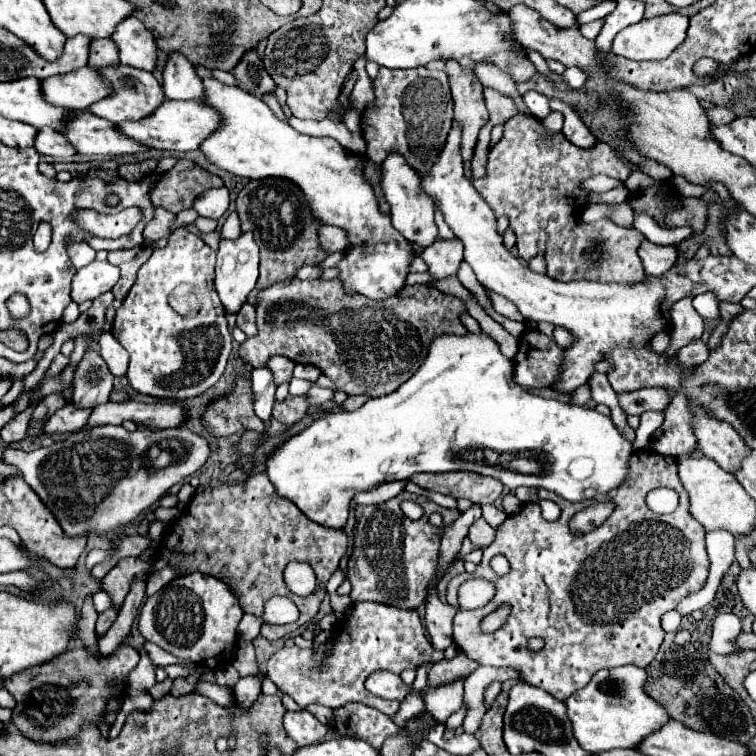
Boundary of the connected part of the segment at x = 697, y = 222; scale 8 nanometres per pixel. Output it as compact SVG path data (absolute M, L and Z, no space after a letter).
M683 198L683 208L669 214L673 226L691 226L693 232L701 232L705 226L705 202L699 198Z

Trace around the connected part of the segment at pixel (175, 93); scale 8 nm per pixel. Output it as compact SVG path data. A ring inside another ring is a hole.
M171 52L163 68L163 90L167 98L175 100L201 100L203 84L195 74L193 64L185 56Z

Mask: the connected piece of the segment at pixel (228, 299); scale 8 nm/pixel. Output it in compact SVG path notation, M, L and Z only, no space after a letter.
M243 232L235 240L221 238L219 250L217 250L217 266L215 266L215 288L227 312L235 312L237 308L241 308L249 292L255 288L255 282L259 276L257 266L259 266L259 246L255 244L251 232Z

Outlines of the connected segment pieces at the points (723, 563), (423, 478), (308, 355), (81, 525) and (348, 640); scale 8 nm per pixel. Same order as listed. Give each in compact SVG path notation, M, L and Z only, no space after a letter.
M707 532L705 538L707 538L709 560L711 560L709 578L707 578L705 588L701 592L691 594L677 604L677 610L683 614L691 612L689 606L701 606L701 608L707 606L713 600L713 596L717 594L723 576L735 562L735 538L729 532Z
M445 472L445 474L413 474L409 478L419 488L447 494L453 498L469 498L475 504L493 504L503 494L501 480L475 472Z
M293 280L285 284L275 284L261 298L257 298L257 336L247 338L241 348L239 356L251 366L259 368L265 366L271 356L287 356L293 362L313 364L323 374L327 374L339 390L347 394L369 394L371 398L385 396L397 390L407 378L411 378L417 368L423 364L427 350L435 336L439 334L467 334L465 326L461 324L461 314L465 314L465 302L461 298L449 296L431 288L427 284L415 284L413 288L401 288L387 300L371 300L363 294L351 294L343 290L343 282L333 280Z
M97 426L97 428L83 428L83 430L75 432L75 434L71 434L65 442L59 440L59 442L53 442L51 446L37 448L37 450L33 450L33 452L15 450L15 448L11 448L11 446L7 446L7 448L3 450L3 462L5 462L5 464L11 464L11 466L15 466L15 468L21 470L23 480L35 490L35 494L37 494L37 496L43 500L43 504L51 510L51 514L53 514L55 520L61 524L61 528L63 528L63 532L65 532L67 536L83 536L83 534L89 536L91 532L93 532L93 534L105 534L105 532L111 532L111 530L115 530L115 528L119 528L119 526L125 526L125 524L129 524L129 522L133 522L143 510L151 508L161 496L165 496L165 492L167 492L173 484L177 484L177 482L181 482L183 478L195 474L195 472L205 464L207 458L209 458L209 444L207 444L201 436L197 436L197 434L193 434L193 432L185 430L185 428L167 428L167 430L139 428L139 430L135 430L135 432L127 432L123 426Z
M355 602L353 614L346 621L344 628L334 636L335 646L331 650L331 658L325 660L321 670L311 668L313 650L281 648L267 662L267 676L279 686L281 692L287 692L301 708L307 704L323 704L327 708L339 708L347 702L361 702L381 710L387 716L395 716L401 702L383 700L371 696L363 682L373 670L391 670L403 672L405 668L417 668L423 662L441 660L443 652L433 650L421 618L415 610L395 608L379 602Z

